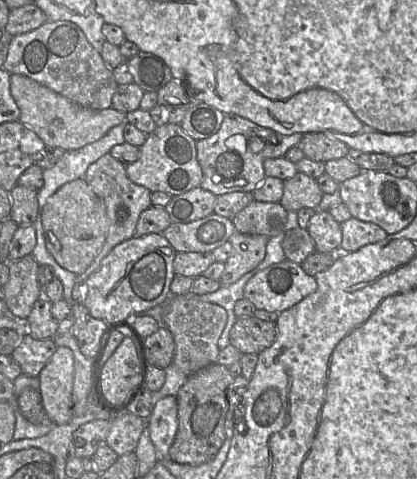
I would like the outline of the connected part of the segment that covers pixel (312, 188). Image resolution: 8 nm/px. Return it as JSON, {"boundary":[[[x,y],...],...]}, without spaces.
{"boundary":[[[297,172],[295,176],[283,181],[283,195],[279,203],[287,211],[318,209],[323,194],[316,179]]]}

